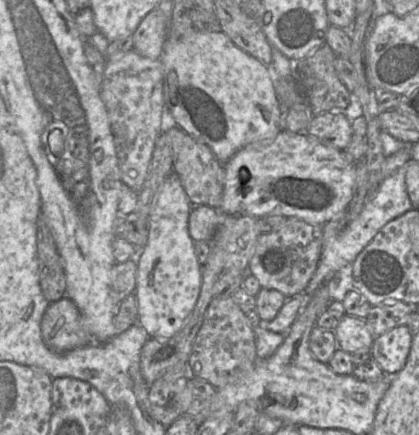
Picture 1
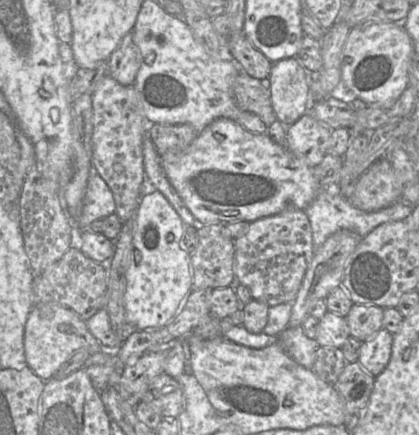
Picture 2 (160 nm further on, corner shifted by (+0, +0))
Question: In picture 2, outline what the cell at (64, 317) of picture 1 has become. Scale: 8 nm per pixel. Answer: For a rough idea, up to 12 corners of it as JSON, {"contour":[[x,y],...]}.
{"contour":[[33,306],[27,366],[48,381],[78,349],[102,345],[73,310]]}

